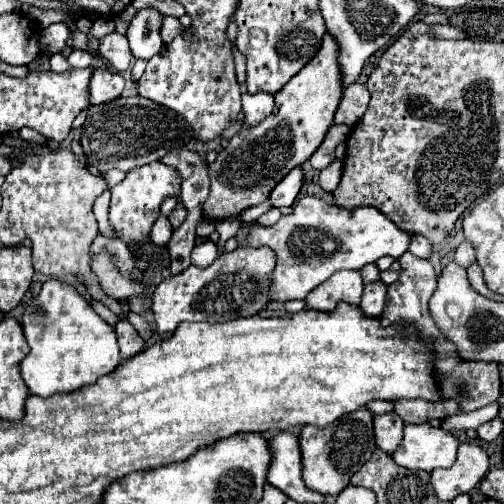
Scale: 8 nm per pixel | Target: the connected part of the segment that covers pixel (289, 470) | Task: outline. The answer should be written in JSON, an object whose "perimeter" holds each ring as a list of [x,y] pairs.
{"perimeter":[[[280,432],[270,440],[270,446],[274,450],[274,460],[268,470],[268,482],[276,486],[278,480],[276,488],[280,488],[286,496],[296,502],[310,502],[308,492],[298,490],[302,482],[302,454],[298,438],[292,432]]]}

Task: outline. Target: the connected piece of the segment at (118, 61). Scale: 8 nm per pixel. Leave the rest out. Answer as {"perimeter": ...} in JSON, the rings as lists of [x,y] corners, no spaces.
{"perimeter":[[[112,32],[108,36],[104,36],[100,40],[100,54],[112,64],[114,70],[118,72],[124,72],[130,68],[130,62],[132,62],[132,52],[130,52],[130,46],[128,46],[128,40],[124,34],[118,34],[118,32]]]}

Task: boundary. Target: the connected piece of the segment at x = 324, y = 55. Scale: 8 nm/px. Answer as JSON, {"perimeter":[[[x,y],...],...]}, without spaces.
{"perimeter":[[[326,34],[318,54],[276,94],[276,110],[262,124],[242,128],[228,146],[220,150],[216,162],[210,164],[210,196],[204,202],[206,218],[220,220],[262,204],[292,168],[302,166],[316,152],[332,126],[344,92],[338,58],[340,46],[336,46],[332,34]]]}

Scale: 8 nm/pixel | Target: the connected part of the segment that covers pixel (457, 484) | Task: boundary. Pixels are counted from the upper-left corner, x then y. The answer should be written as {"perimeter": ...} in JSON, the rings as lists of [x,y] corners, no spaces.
{"perimeter":[[[460,444],[456,462],[450,468],[430,472],[432,486],[440,500],[454,500],[458,494],[470,492],[488,472],[488,454],[476,444]]]}

